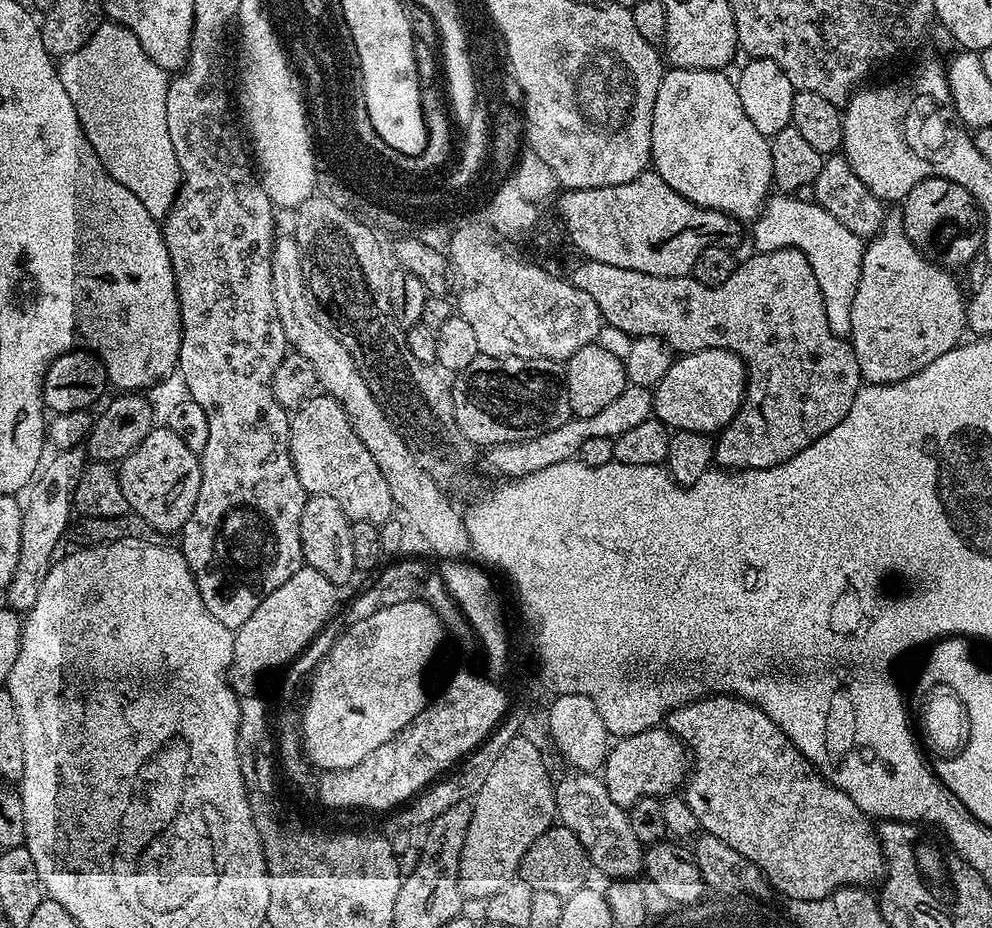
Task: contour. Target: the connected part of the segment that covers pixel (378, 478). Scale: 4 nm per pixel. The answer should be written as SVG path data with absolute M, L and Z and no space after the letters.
M327 394L313 395L312 399L291 413L288 425L288 453L298 474L298 482L302 482L305 493L314 496L326 494L334 498L334 502L342 506L349 521L369 520L371 524L379 526L393 519L394 505L390 486L386 486L386 478L382 478L382 470L378 470L374 458L370 458L370 450L366 450L362 438L354 434L346 418L346 410L342 410L342 406L334 397Z

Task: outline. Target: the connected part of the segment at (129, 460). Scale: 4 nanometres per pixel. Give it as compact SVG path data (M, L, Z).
M153 426L150 434L142 438L140 445L119 461L118 471L122 494L126 494L126 502L131 511L146 518L150 526L165 534L176 534L183 529L194 510L194 502L198 502L202 470L199 455L182 443L178 434L166 426Z

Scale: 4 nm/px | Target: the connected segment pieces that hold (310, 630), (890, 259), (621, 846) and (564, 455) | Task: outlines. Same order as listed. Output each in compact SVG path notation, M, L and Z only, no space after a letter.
M302 566L278 590L266 594L262 602L242 622L242 626L235 629L232 637L232 666L226 673L226 679L237 697L255 696L258 688L256 683L263 672L271 668L283 669L311 643L328 620L337 615L336 610L337 585L326 578L326 574L318 574L318 570Z
M885 215L882 230L867 241L858 290L854 294L854 306L850 310L847 327L852 331L852 353L858 358L861 381L868 384L898 384L909 380L918 370L930 366L934 358L942 358L951 348L961 343L966 332L967 310L965 293L960 293L951 271L932 263L906 238L899 215Z
M570 772L557 781L556 811L563 827L570 829L588 853L589 863L609 879L633 879L643 871L643 845L630 826L627 809L612 801L601 777L595 773Z
M629 384L598 414L589 416L572 416L562 426L554 430L546 430L534 438L526 438L522 442L510 442L509 444L490 444L483 449L482 464L488 470L494 470L504 478L519 478L529 476L538 470L544 470L546 466L556 466L558 462L579 457L580 447L586 442L586 438L615 438L626 434L626 430L634 430L646 422L653 415L652 388L643 388L637 384Z

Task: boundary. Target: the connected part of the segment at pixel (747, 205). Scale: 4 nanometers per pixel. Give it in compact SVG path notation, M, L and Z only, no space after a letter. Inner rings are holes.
M706 67L665 71L654 102L650 164L666 186L699 208L717 208L741 222L752 222L774 184L772 145L746 118L735 83L722 73Z

